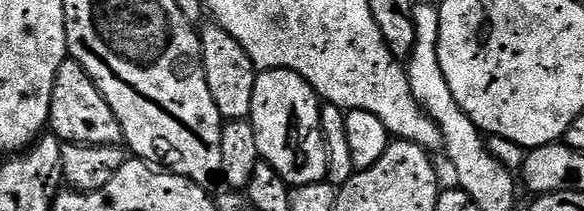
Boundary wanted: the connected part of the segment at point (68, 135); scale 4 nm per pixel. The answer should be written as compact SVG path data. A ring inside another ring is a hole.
M67 59L58 70L58 78L54 82L54 94L50 102L50 118L48 119L51 135L62 142L70 144L89 144L90 146L110 146L120 144L120 123L110 110L106 98L94 86L94 82L82 70L77 60Z

